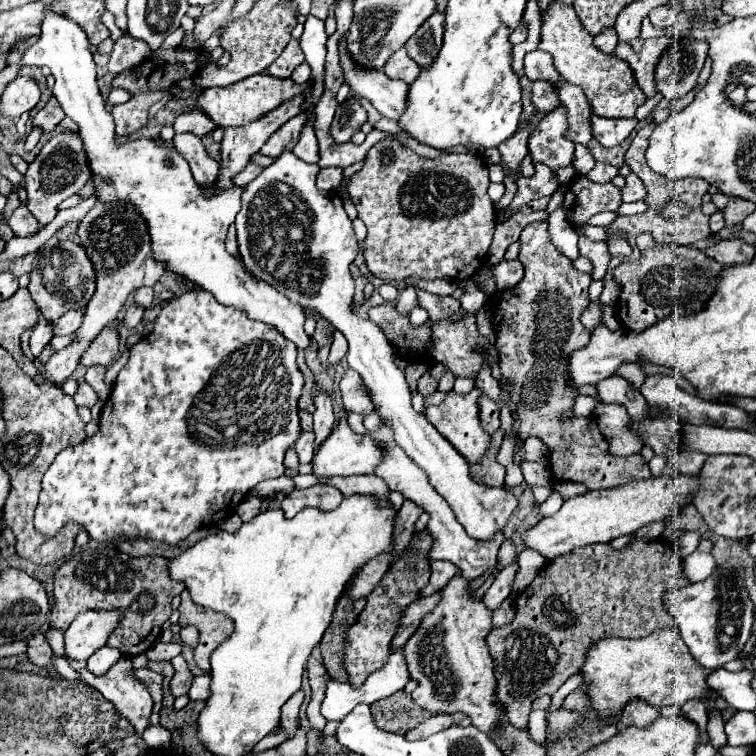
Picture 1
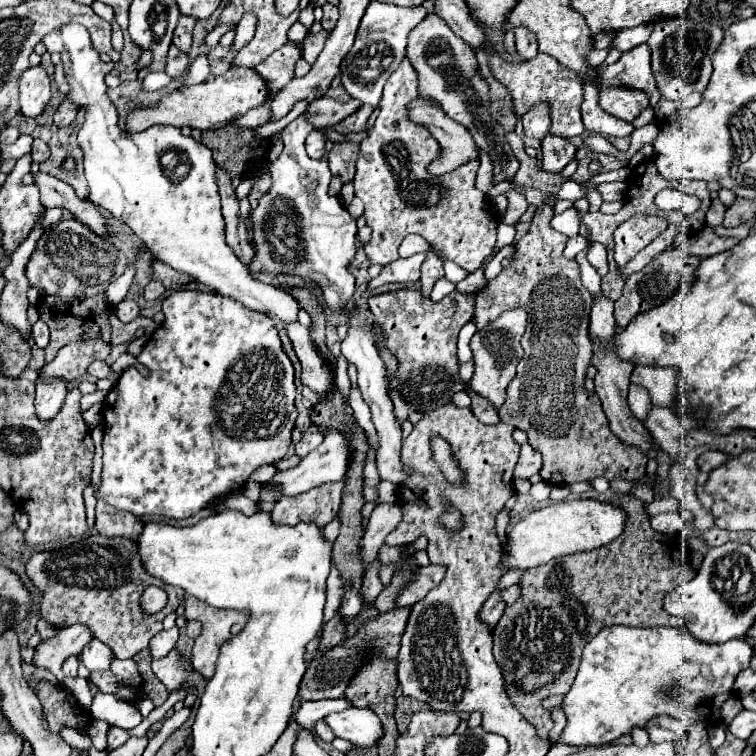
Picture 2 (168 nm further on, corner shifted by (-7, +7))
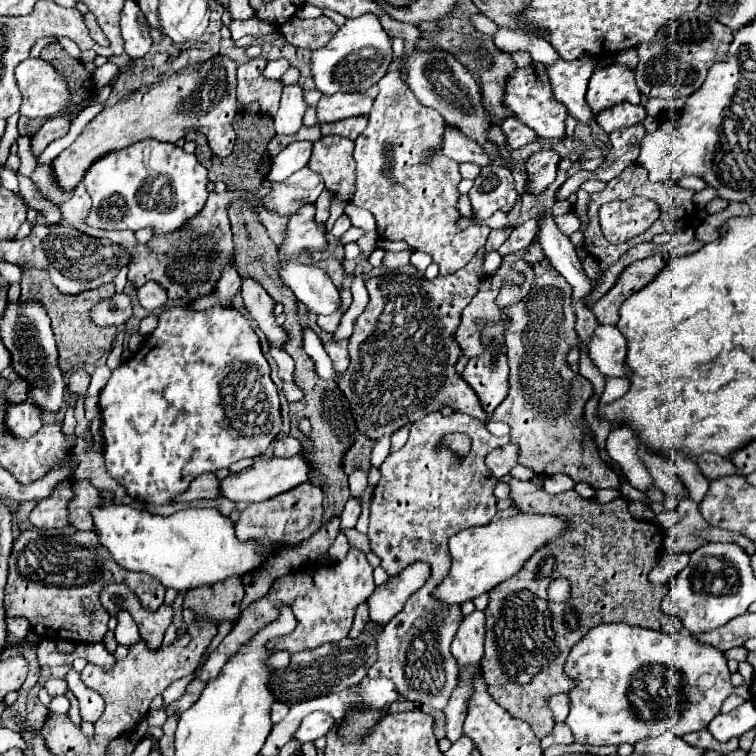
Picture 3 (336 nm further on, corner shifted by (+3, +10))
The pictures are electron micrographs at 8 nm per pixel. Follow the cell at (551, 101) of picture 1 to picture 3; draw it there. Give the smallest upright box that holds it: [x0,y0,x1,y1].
[502,116,536,150]

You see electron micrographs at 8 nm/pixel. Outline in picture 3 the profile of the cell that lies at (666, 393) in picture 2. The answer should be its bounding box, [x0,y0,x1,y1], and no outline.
[588,326,630,376]

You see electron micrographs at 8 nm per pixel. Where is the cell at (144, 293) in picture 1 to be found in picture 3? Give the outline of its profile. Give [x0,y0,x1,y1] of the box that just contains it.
[138,280,168,310]

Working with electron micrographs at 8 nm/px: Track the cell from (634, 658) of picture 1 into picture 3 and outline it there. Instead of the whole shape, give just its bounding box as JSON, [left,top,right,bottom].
[564,624,750,744]

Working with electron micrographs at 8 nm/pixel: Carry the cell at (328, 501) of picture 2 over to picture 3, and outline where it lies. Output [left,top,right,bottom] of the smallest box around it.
[236,482,322,546]

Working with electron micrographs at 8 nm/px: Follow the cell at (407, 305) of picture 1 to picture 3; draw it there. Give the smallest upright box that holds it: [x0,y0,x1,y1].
[410,252,432,272]

